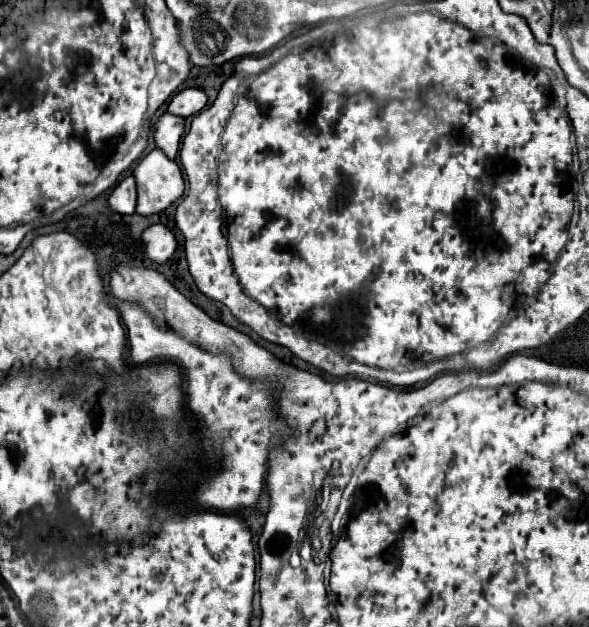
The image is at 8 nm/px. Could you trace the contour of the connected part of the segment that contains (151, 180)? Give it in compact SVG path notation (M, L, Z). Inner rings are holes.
M153 149L145 159L141 159L133 171L133 177L137 179L139 215L165 211L185 191L179 165L171 161L161 149Z

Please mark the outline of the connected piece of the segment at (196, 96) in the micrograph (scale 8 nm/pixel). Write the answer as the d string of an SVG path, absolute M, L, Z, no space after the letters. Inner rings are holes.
M183 89L171 99L167 111L173 113L173 115L179 115L179 117L191 117L191 115L199 113L205 105L207 105L205 91L201 91L201 89Z

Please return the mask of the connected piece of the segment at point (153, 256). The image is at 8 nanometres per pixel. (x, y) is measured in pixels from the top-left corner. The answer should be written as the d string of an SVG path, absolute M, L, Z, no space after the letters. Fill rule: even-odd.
M151 225L143 233L145 253L155 263L165 263L177 249L175 235L165 225Z

